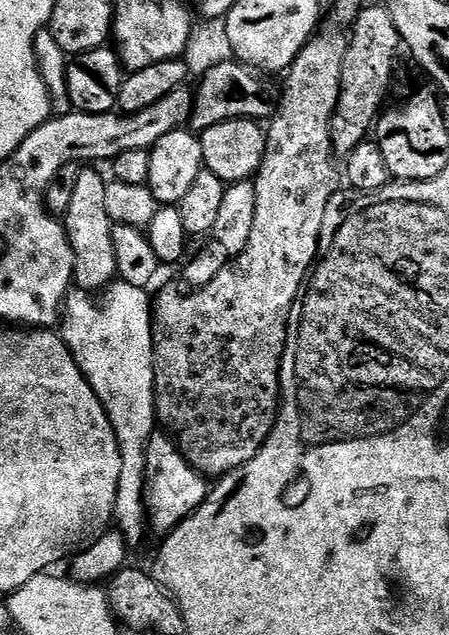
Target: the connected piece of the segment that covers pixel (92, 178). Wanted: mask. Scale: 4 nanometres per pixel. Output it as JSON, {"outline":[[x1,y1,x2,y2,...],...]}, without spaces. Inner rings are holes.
{"outline":[[80,170,77,185,73,188,73,197,69,200,69,209,62,216,63,228,67,231,67,240,75,254,74,286,83,291,99,293,116,278,117,259,113,257,109,213,105,213,105,189,108,180,102,179,95,171]]}

